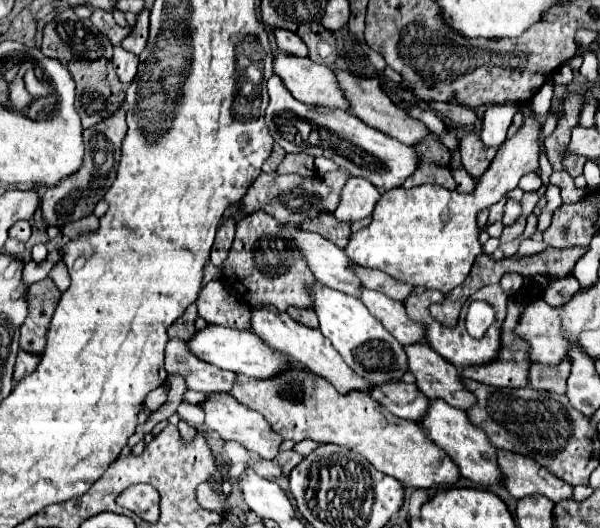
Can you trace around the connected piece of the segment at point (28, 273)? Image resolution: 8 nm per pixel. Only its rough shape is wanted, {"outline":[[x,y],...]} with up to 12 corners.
{"outline":[[51,251],[41,263],[25,263],[25,285],[45,279],[59,259],[59,251]]}

